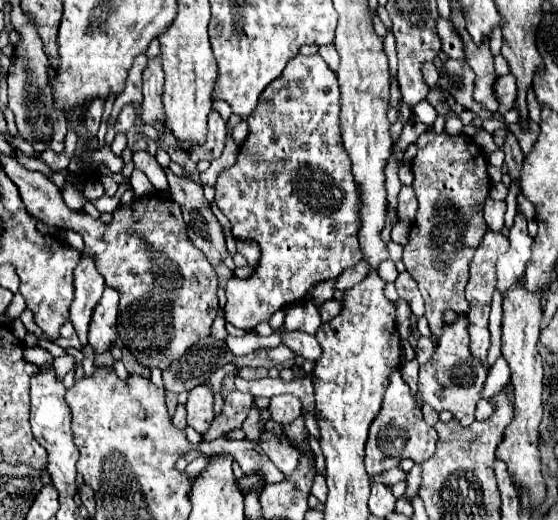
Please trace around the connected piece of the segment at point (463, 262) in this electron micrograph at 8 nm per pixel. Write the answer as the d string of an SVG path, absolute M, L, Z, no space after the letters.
M426 131L416 141L418 153L412 161L414 191L418 197L418 215L404 247L406 271L418 281L426 301L426 319L432 335L438 339L444 327L444 311L452 309L460 315L468 313L464 287L468 283L468 265L488 231L482 217L484 203L490 191L488 157L466 135L436 135Z

